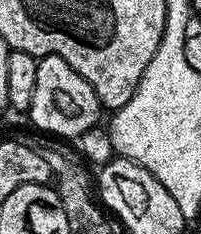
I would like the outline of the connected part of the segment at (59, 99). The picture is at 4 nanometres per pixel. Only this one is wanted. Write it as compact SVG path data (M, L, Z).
M43 57L38 60L39 72L35 78L35 95L31 95L31 107L27 120L37 129L50 133L53 137L75 139L83 131L98 124L97 116L103 113L103 106L98 101L91 83L83 79L61 57Z

